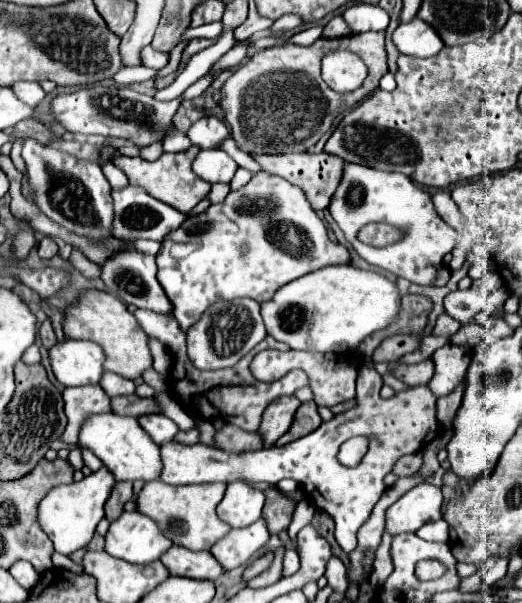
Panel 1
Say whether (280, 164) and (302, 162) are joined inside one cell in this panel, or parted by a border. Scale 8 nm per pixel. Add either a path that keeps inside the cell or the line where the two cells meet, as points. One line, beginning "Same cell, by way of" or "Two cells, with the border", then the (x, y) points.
Same cell, by way of (288, 167)

